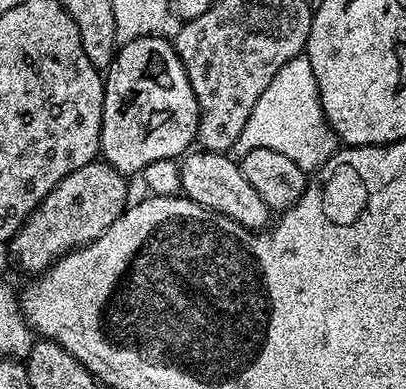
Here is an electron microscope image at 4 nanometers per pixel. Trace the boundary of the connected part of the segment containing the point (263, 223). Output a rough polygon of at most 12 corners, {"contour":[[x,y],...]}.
{"contour":[[192,149],[180,190],[243,227],[269,226],[268,206],[231,154]]}

